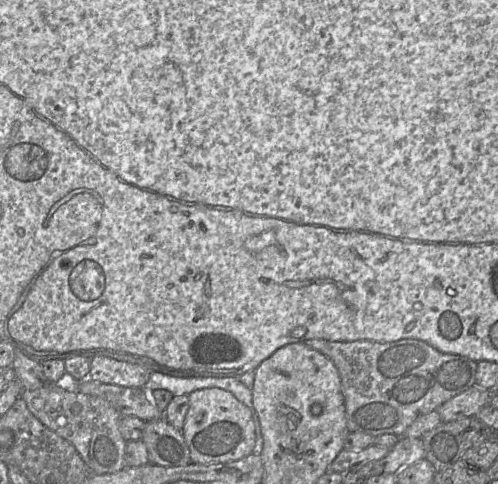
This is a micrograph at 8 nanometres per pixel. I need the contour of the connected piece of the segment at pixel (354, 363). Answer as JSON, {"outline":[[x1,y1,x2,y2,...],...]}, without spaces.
{"outline":[[405,338,393,342,310,339,304,343,327,356,336,366,341,379,349,432,362,432,373,437,382,434,395,434,400,437,417,417,437,410,444,402,476,382,476,361,458,354,443,353,418,339]]}

